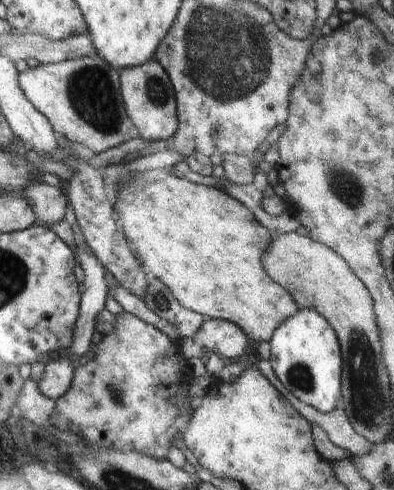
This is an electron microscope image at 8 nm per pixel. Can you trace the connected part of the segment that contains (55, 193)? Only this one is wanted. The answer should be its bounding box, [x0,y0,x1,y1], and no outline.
[22,182,68,227]

